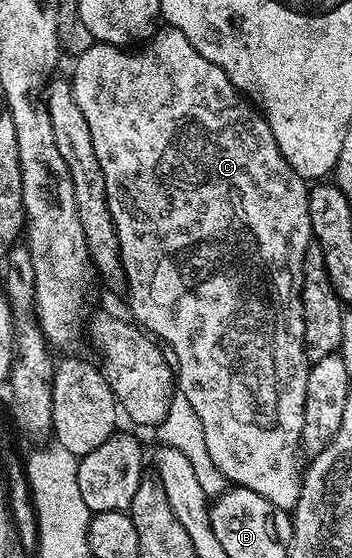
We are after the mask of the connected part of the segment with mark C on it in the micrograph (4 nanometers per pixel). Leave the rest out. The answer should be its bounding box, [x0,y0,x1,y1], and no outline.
[72,25,312,512]

